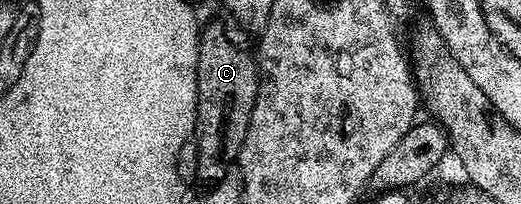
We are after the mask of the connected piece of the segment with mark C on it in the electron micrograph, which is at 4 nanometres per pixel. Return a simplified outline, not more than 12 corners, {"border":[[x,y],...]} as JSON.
{"border":[[213,22],[197,44],[197,174],[236,163],[257,59]]}

